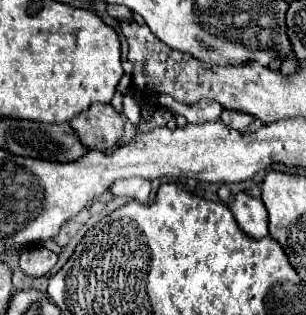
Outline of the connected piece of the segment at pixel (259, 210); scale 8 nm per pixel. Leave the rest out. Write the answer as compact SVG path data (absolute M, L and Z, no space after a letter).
M240 192L234 196L230 210L232 210L238 226L248 236L254 236L254 238L268 236L268 212L266 212L266 206L262 200Z

